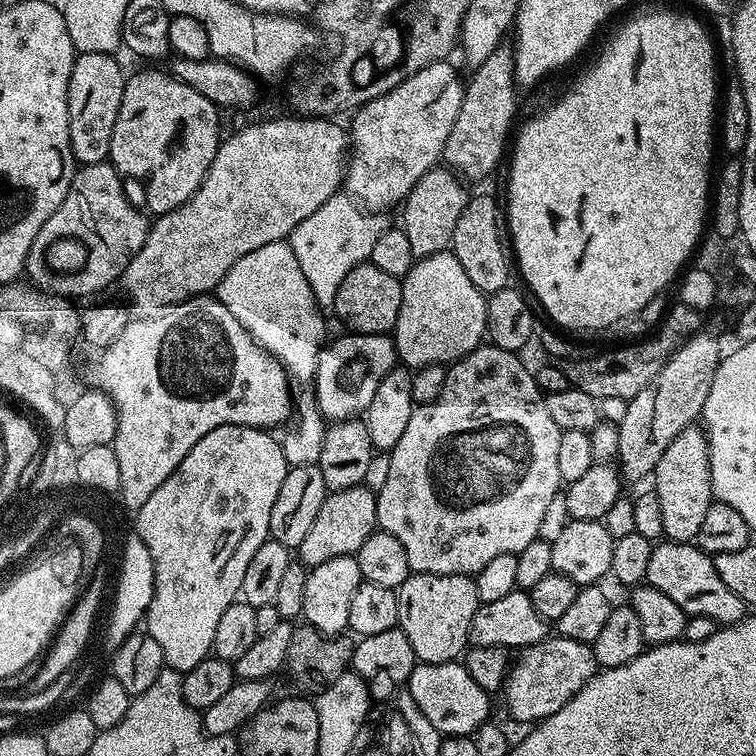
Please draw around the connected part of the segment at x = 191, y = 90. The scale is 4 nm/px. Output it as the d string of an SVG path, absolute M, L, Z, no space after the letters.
M167 71L136 72L133 76L131 73L124 82L122 106L118 110L118 122L114 122L114 134L110 138L110 163L121 177L144 183L147 211L156 216L165 216L189 200L194 190L198 190L202 178L206 178L206 170L210 170L210 162L214 162L214 154L220 148L220 116L211 98L203 96L194 87L183 80L175 80Z

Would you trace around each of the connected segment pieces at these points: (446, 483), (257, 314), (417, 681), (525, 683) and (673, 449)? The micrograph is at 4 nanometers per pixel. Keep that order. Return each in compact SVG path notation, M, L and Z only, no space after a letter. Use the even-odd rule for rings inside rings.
M490 342L481 343L480 347L448 368L446 386L442 386L442 394L438 394L434 402L413 407L406 431L402 434L398 446L392 448L390 475L386 477L386 486L382 486L382 490L376 493L376 522L383 531L394 534L394 538L402 542L406 550L406 562L412 572L472 576L480 572L486 562L498 558L498 554L515 556L516 553L526 550L526 546L530 546L530 542L539 537L546 509L562 488L558 474L558 438L561 430L546 411L545 393L536 385L533 369L528 369L520 359L517 353L502 350Z
M288 240L258 246L258 250L250 250L246 258L238 258L214 290L214 295L238 322L242 322L244 329L279 360L293 385L313 386L316 356L326 340L325 313L316 304L314 292Z
M454 660L441 664L417 663L408 679L406 695L414 698L414 706L422 710L426 722L430 722L430 726L434 726L441 737L472 736L489 719L489 693L484 692L474 678L470 678L463 663Z
M555 634L549 635L548 639L534 646L523 649L517 656L520 657L517 660L515 657L514 663L508 669L508 679L504 681L502 697L504 696L504 704L508 707L509 714L524 724L529 723L528 725L562 710L562 706L566 706L566 702L570 702L570 698L574 698L574 694L578 694L578 690L582 690L582 686L586 686L586 682L590 682L590 678L598 671L591 644L574 642L574 638L562 638Z
M703 427L682 430L682 434L666 446L666 454L658 458L655 480L654 490L658 494L658 503L662 505L664 536L670 540L695 541L698 530L702 530L702 521L706 519L706 510L710 510L714 502L710 450Z

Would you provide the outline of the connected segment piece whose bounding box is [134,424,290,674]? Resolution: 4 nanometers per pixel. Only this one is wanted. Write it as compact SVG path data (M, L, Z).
M219 424L214 430L210 430L210 434L206 434L198 442L194 442L190 454L186 454L186 458L182 458L176 472L170 474L170 478L166 478L166 482L162 482L162 486L158 486L158 490L154 490L154 494L150 494L150 498L146 498L143 509L135 513L134 532L146 544L153 564L153 598L147 608L147 615L150 619L152 618L152 625L147 625L146 631L149 636L154 638L154 642L158 642L158 646L162 646L165 665L177 674L183 674L194 666L198 666L198 662L205 660L212 652L214 629L218 627L218 621L222 619L226 606L236 603L240 595L242 578L246 574L246 566L250 566L250 558L254 558L254 554L258 551L258 546L262 546L262 542L270 539L270 512L282 487L283 479L286 478L290 469L286 454L283 453L281 441L276 436L275 438L272 436L275 435L271 431L262 428Z

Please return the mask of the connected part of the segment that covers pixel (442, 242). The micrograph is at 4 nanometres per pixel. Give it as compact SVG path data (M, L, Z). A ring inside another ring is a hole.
M437 166L422 174L414 190L410 190L402 205L404 211L402 227L410 242L410 250L414 250L417 258L438 254L451 245L454 226L458 226L458 218L462 218L462 210L470 199L470 192L467 192L463 186L465 187L461 177L457 176L451 168Z

